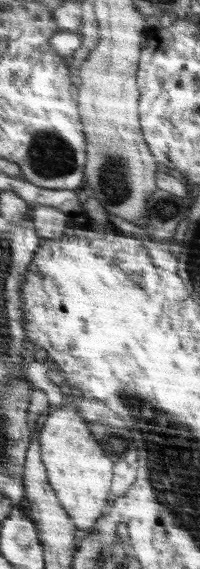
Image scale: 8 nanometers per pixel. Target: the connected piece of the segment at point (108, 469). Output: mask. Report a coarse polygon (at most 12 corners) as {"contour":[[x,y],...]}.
{"contour":[[71,402],[44,415],[42,461],[77,530],[112,508],[115,464]]}

